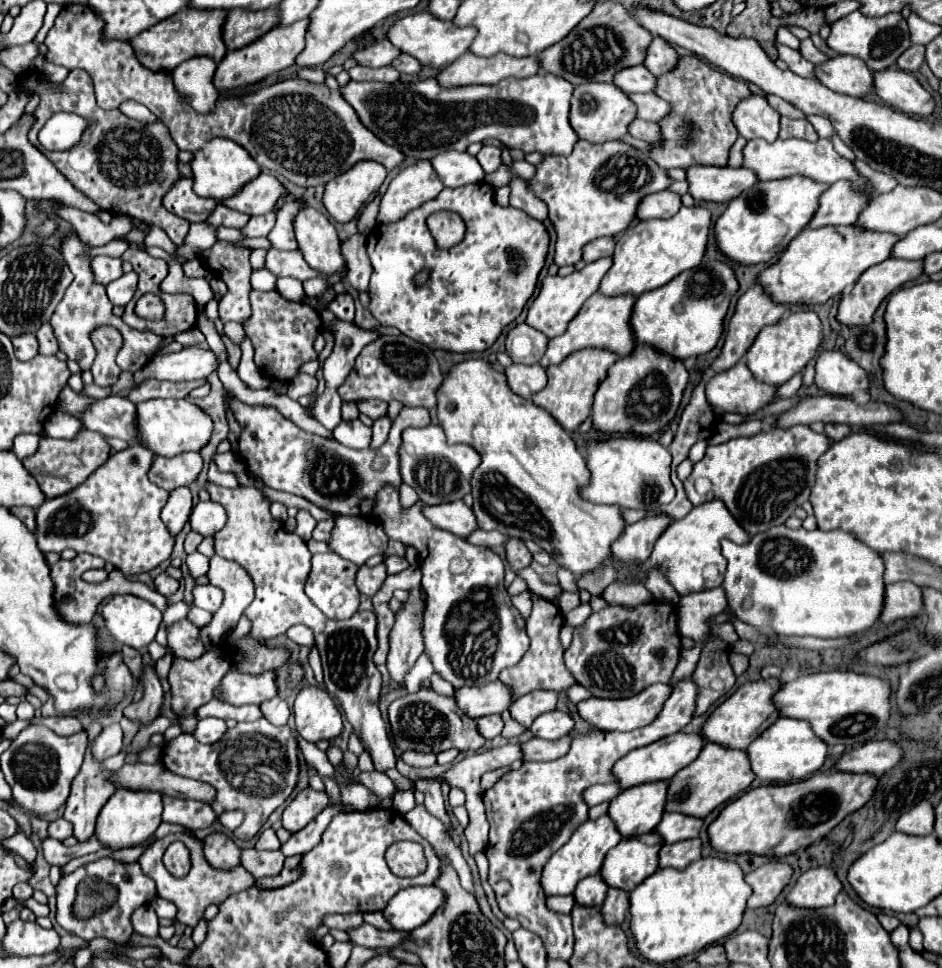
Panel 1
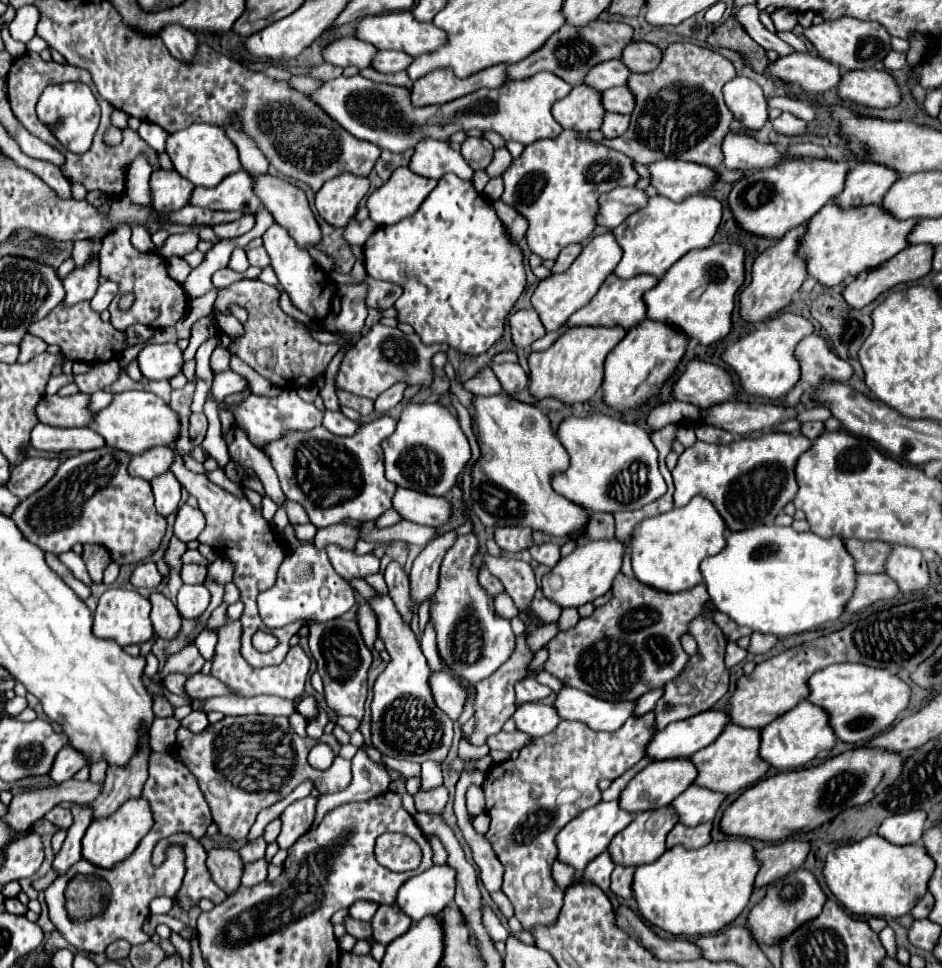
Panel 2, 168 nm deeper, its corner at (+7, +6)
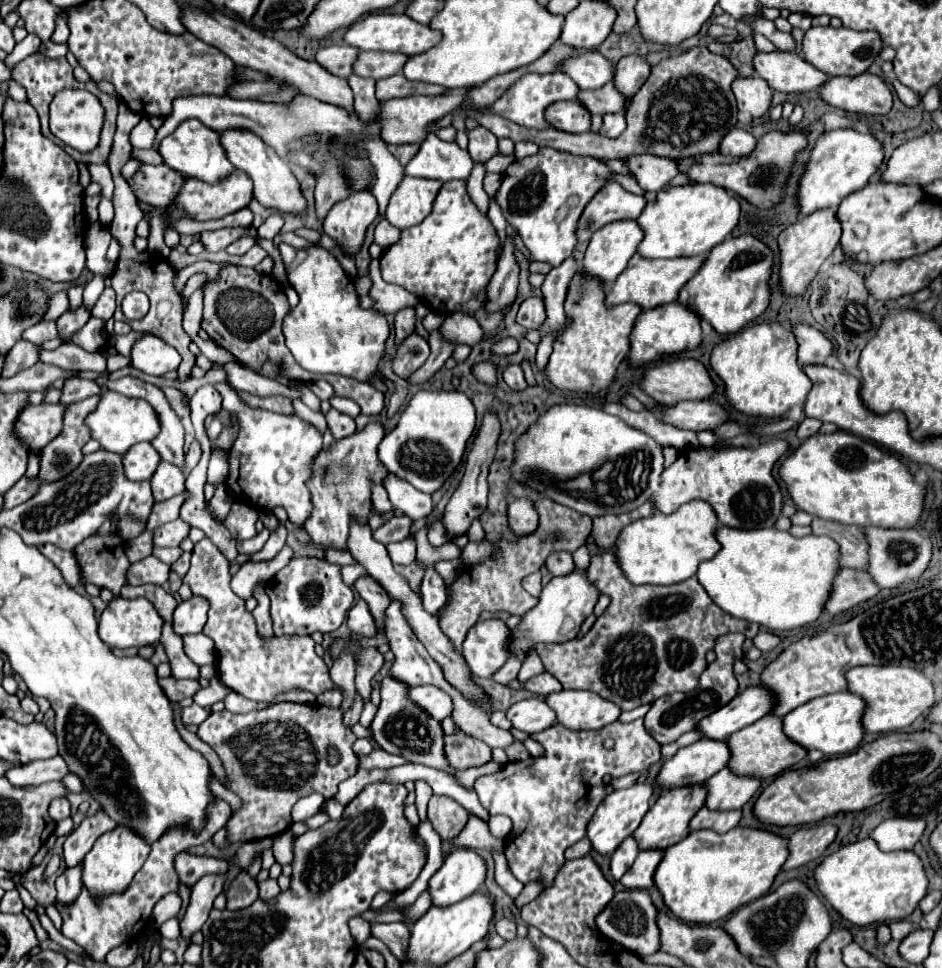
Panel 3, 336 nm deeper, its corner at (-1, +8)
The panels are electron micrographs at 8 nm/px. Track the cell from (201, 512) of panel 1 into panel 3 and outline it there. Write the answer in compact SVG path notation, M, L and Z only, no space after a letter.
M173 520L169 524L163 524L153 530L153 546L155 548L171 548L179 546L183 538L189 536L191 526L185 524L183 520Z

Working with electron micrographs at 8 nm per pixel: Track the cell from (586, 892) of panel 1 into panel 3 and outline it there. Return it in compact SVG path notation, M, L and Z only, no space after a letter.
M629 836L629 840L625 840L611 856L611 874L615 880L621 880L621 876L631 868L631 864L635 862L639 854L639 846L637 840L633 836Z

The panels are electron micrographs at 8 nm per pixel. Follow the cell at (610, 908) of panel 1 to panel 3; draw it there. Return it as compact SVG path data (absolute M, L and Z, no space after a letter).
M643 850L643 852L639 852L639 856L633 862L633 866L629 868L629 872L625 872L625 876L621 878L621 884L629 890L653 886L653 874L655 874L659 862L663 860L663 856L665 856L665 850Z

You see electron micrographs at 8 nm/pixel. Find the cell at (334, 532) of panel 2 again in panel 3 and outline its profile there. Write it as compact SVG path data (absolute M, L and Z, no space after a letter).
M393 516L393 518L387 520L381 528L373 530L373 534L375 534L375 538L377 538L379 542L383 542L383 544L389 544L389 542L401 542L403 538L409 536L411 524L413 524L413 520L409 520L407 516L403 516L403 518Z

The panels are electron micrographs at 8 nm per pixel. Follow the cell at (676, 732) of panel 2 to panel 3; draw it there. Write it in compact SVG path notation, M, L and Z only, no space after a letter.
M751 686L745 692L737 694L725 708L707 716L697 726L707 738L713 740L727 740L733 732L757 722L759 718L771 714L775 706L775 694L769 688Z

